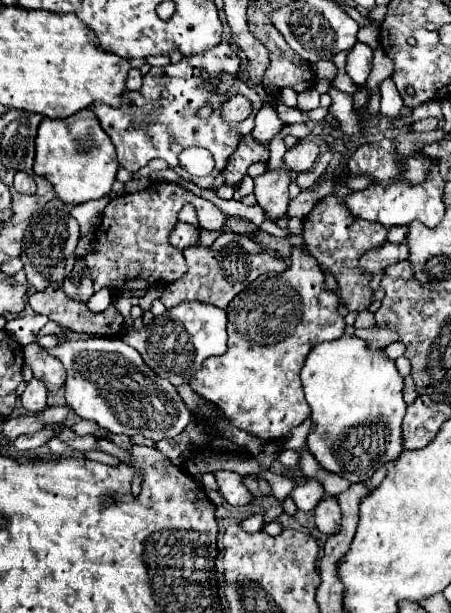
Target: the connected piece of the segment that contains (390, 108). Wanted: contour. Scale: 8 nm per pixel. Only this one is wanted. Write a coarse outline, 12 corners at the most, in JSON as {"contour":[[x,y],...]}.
{"contour":[[391,79],[381,83],[381,113],[401,115],[403,99]]}

